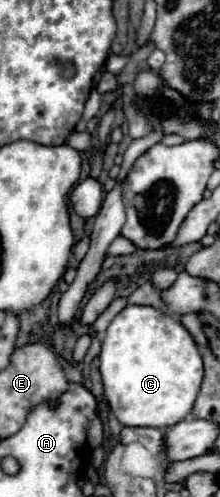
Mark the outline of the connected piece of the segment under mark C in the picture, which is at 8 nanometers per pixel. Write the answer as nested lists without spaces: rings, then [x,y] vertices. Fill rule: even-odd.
[[[126,305],[106,329],[100,375],[106,401],[122,425],[170,427],[192,411],[204,367],[196,341],[180,321],[154,307]]]

